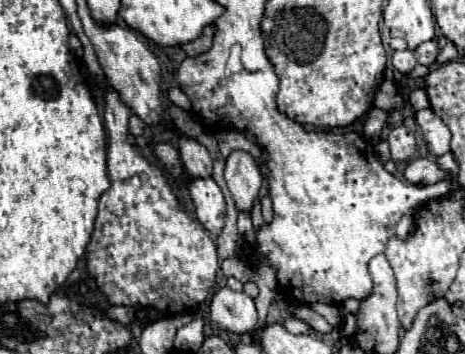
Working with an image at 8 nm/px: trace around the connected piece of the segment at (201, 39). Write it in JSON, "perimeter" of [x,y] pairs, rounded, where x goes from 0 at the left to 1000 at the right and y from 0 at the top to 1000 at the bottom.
{"perimeter":[[[458,71],[441,76],[437,93],[432,93],[424,110],[389,127],[389,138],[394,138],[406,161],[424,161],[424,155],[441,150],[441,144],[454,133],[454,121],[458,121]]]}

